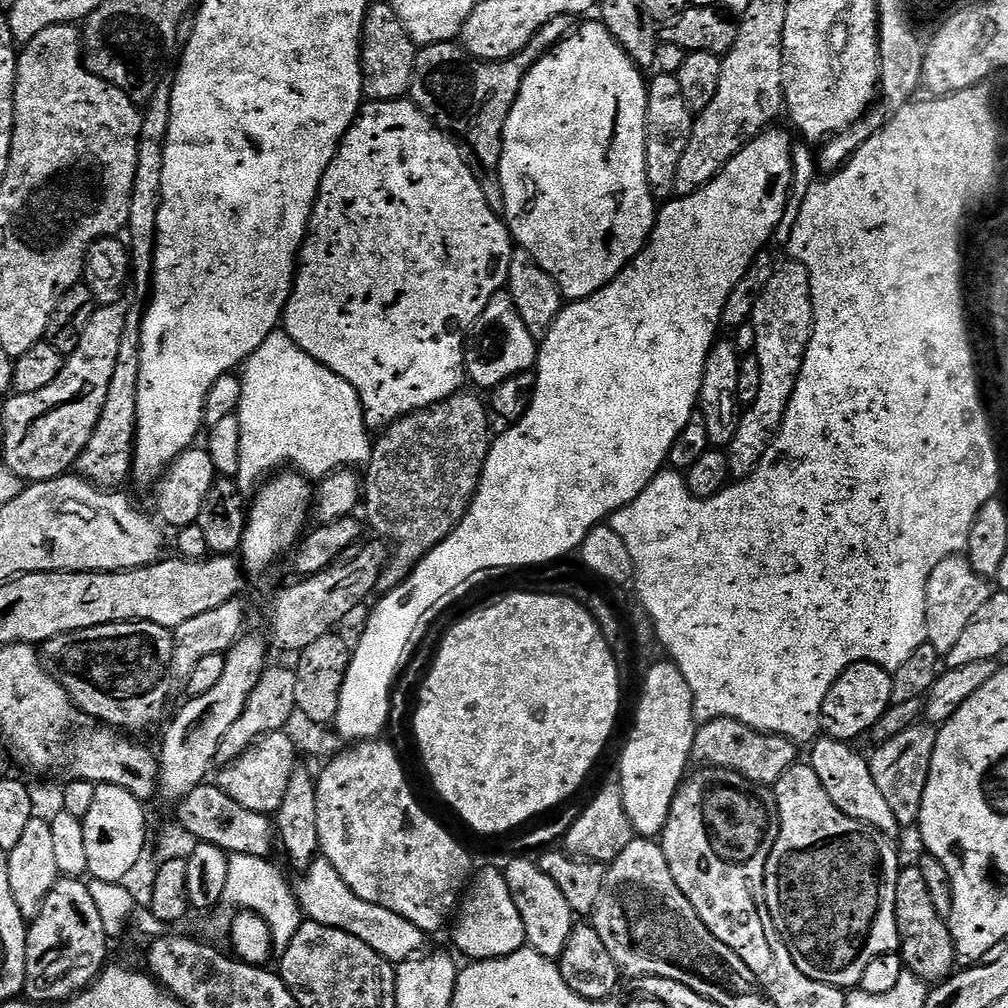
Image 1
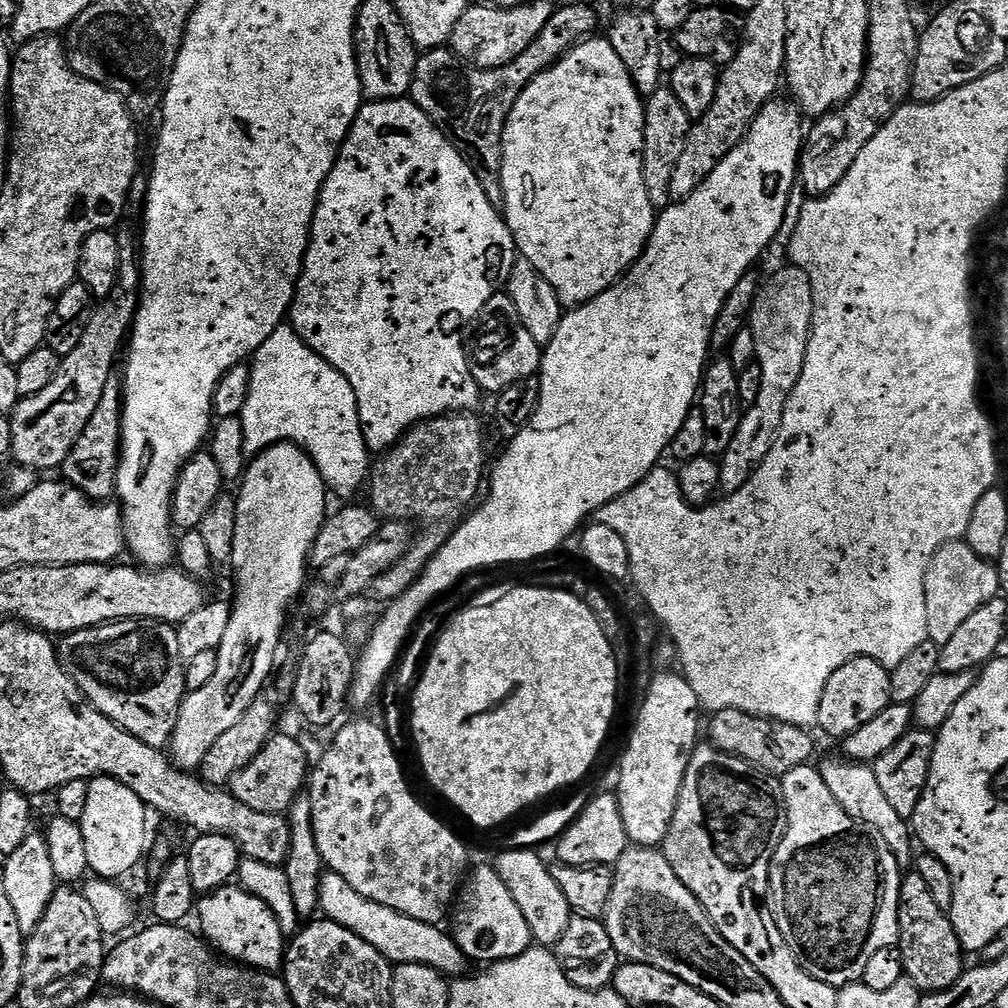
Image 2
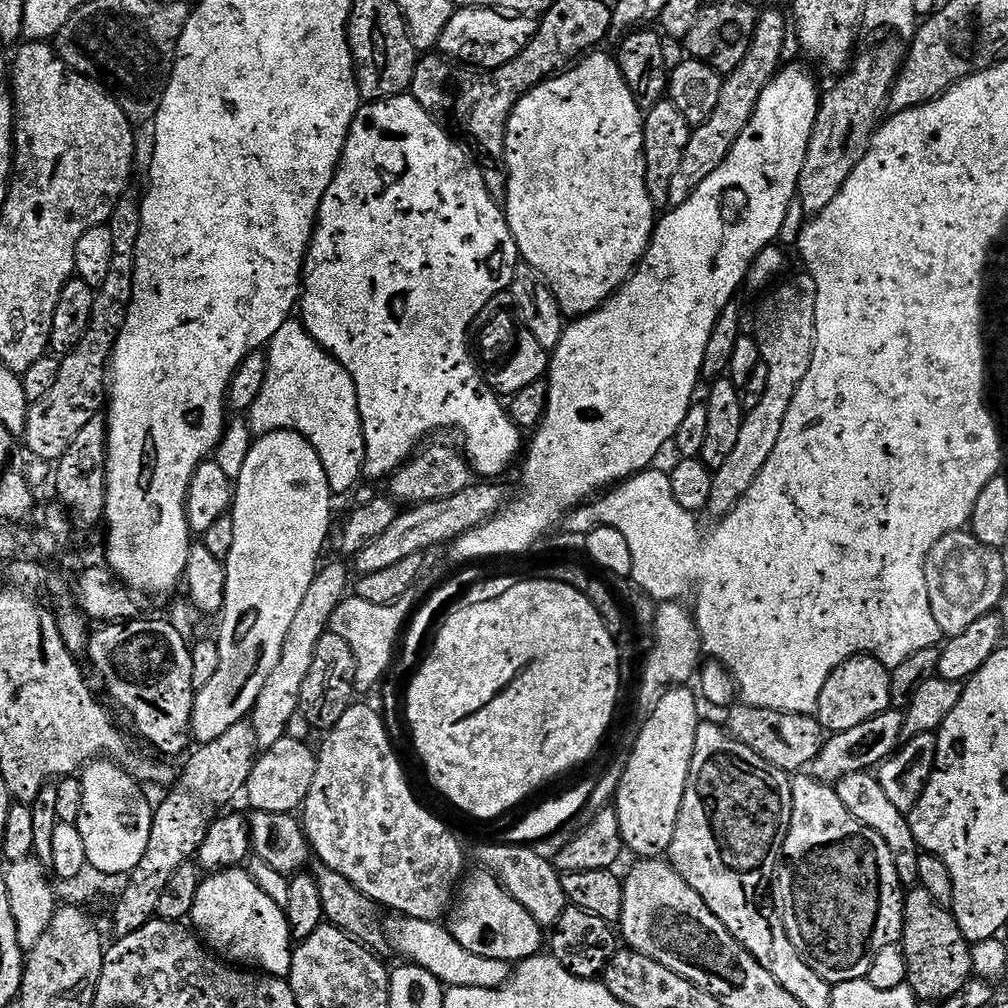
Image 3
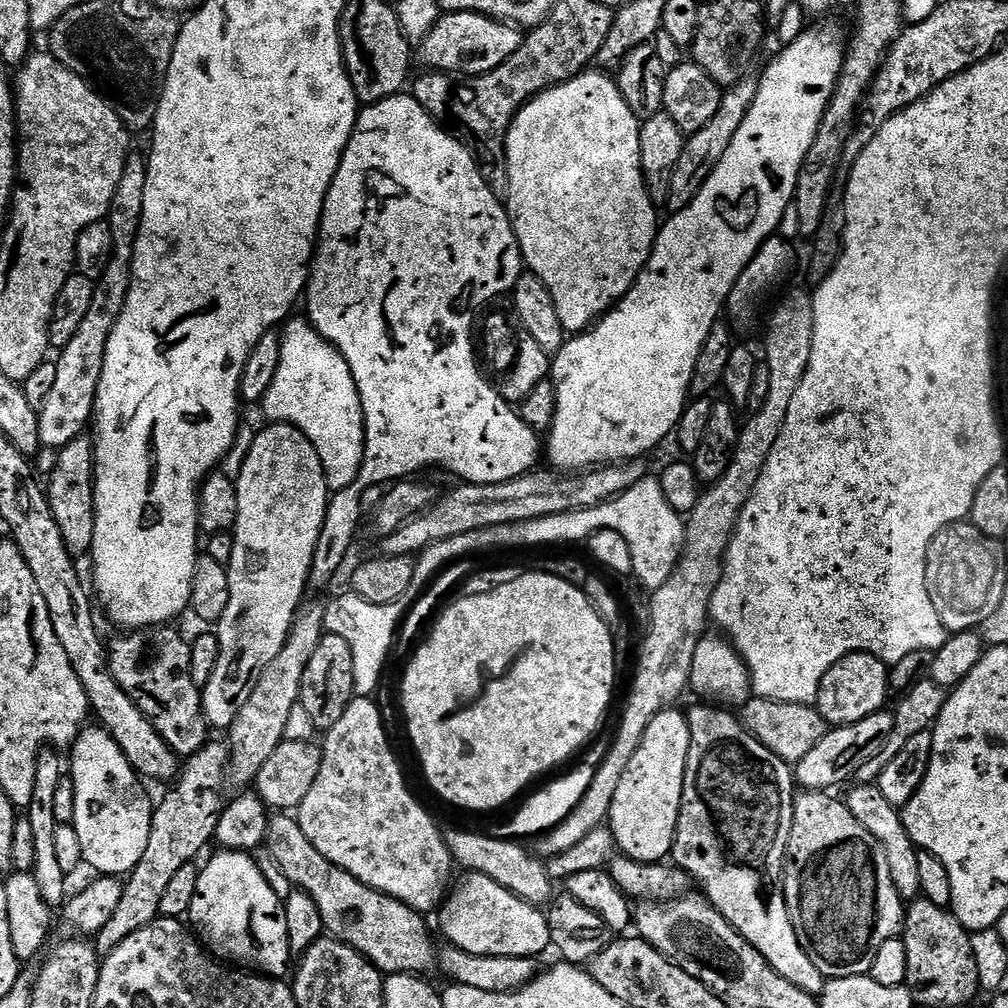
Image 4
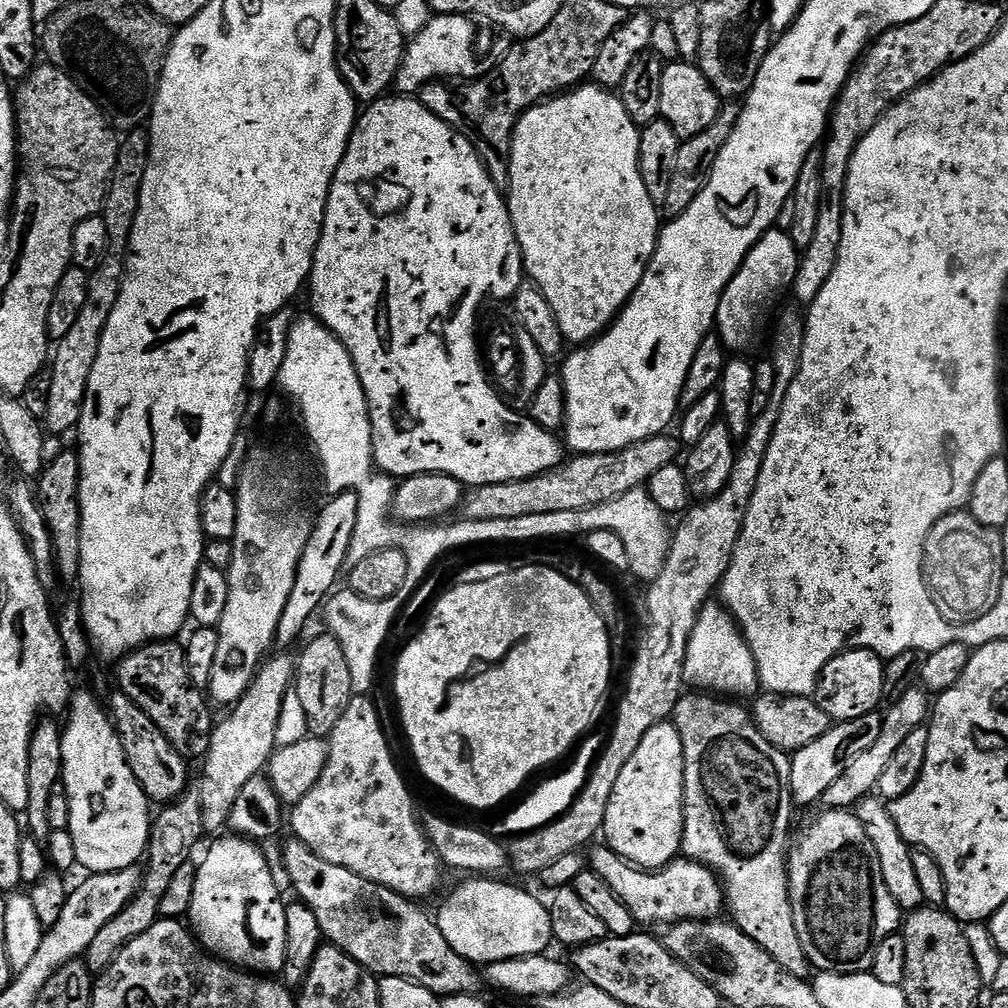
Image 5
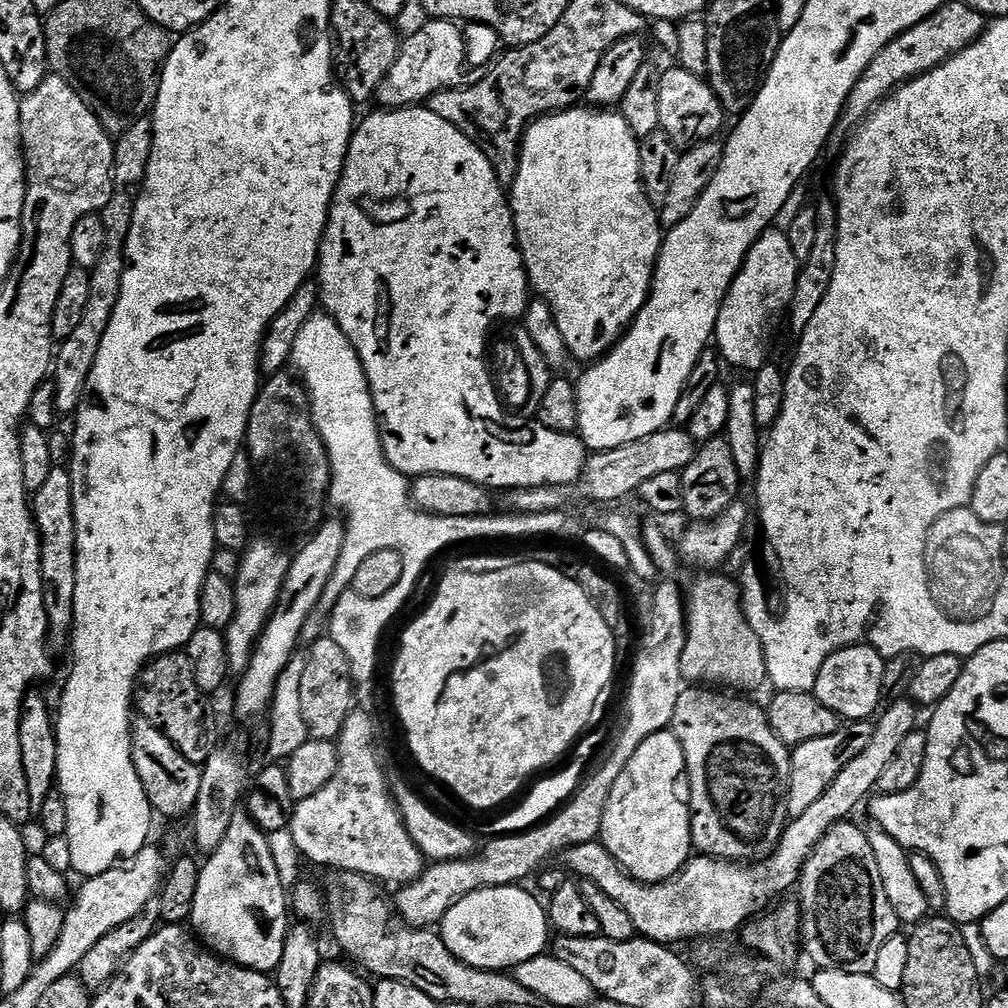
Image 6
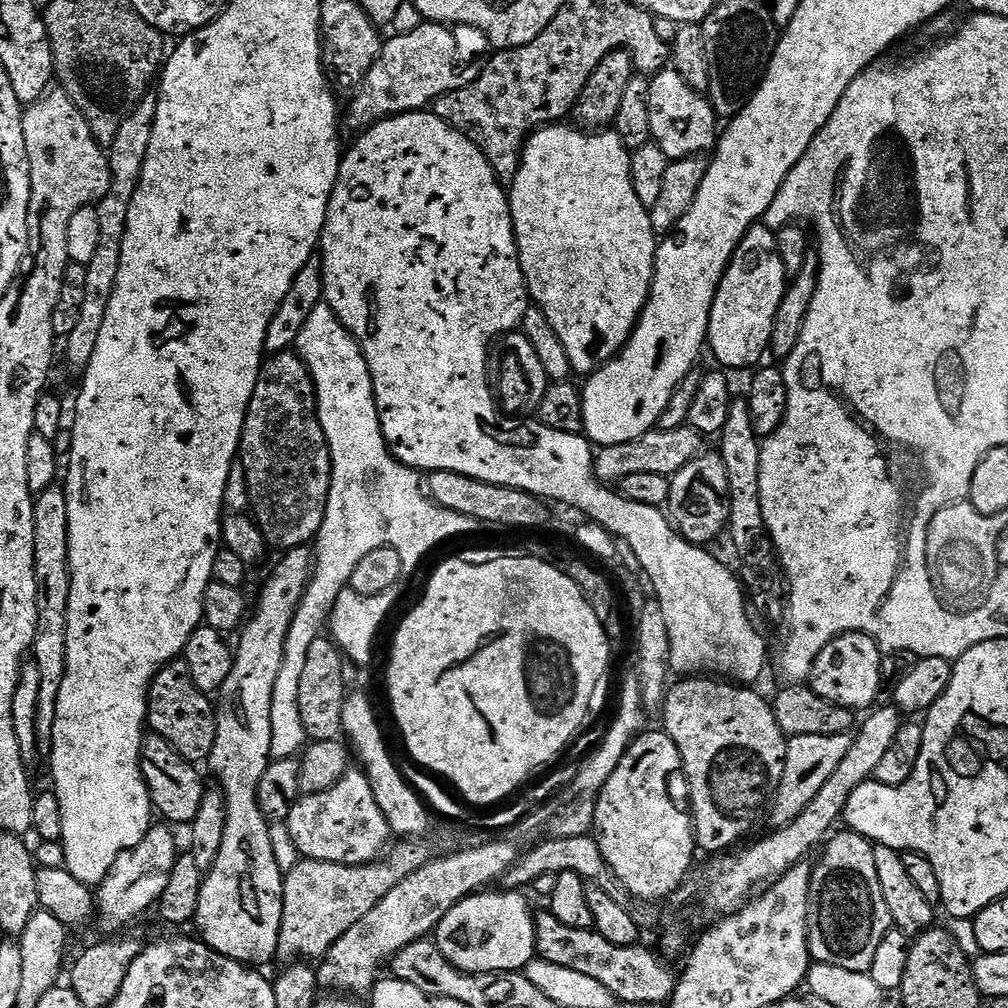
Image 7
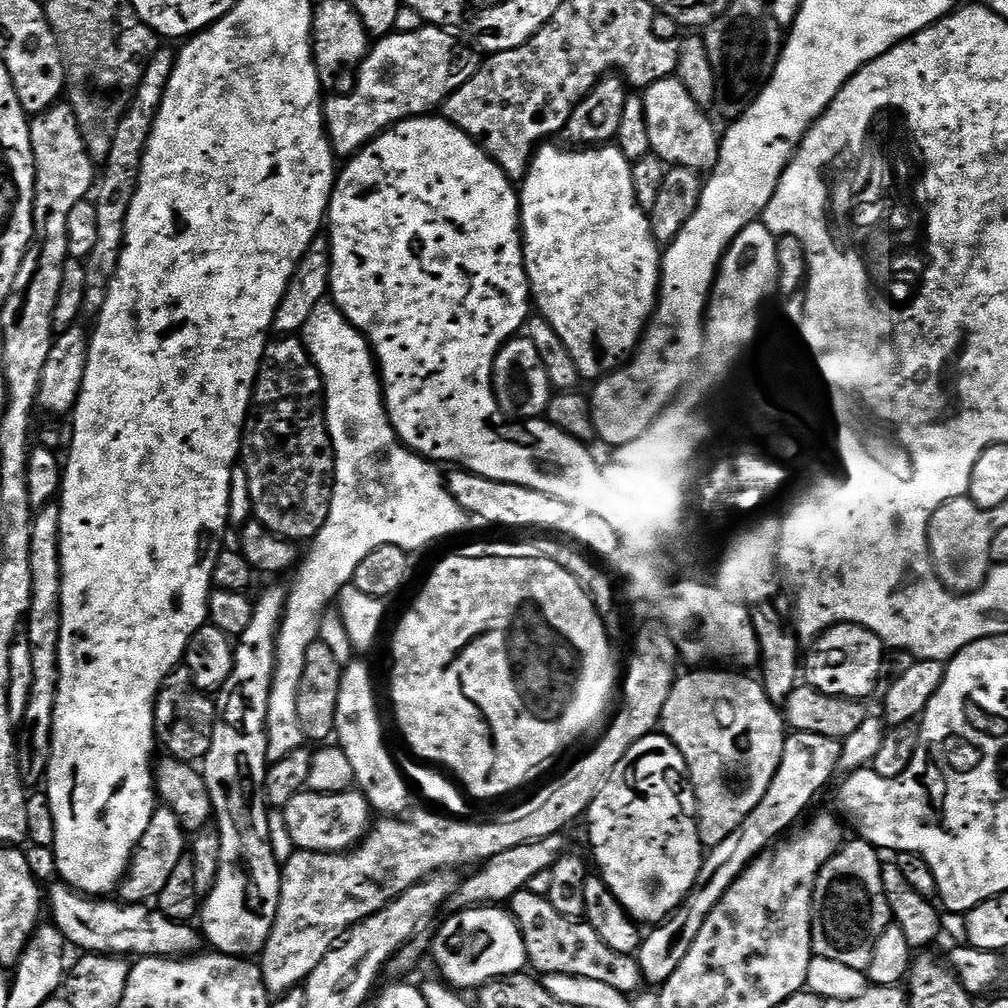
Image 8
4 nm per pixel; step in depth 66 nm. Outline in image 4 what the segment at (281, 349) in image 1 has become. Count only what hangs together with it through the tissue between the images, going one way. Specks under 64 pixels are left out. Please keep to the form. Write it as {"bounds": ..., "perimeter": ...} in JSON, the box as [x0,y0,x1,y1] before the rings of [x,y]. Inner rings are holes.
{"bounds":[262,318,364,493],"perimeter":[[[292,318],[280,332],[282,360],[262,401],[265,421],[293,424],[318,450],[333,493],[354,483],[364,451],[364,415],[346,358],[316,333],[306,318]]]}

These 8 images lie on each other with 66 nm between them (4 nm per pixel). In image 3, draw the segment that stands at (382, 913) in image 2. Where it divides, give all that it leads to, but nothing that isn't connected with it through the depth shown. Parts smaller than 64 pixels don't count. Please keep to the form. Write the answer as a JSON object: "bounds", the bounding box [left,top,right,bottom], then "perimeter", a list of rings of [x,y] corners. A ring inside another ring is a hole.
{"bounds":[386,914,514,990],"perimeter":[[[399,914],[391,917],[393,920],[386,924],[386,940],[392,948],[409,964],[417,964],[422,970],[434,974],[445,989],[458,986],[474,986],[480,990],[501,988],[514,971],[513,965],[507,960],[498,958],[482,958],[482,954],[473,954],[462,946],[449,932],[443,923],[435,920],[419,920]]]}

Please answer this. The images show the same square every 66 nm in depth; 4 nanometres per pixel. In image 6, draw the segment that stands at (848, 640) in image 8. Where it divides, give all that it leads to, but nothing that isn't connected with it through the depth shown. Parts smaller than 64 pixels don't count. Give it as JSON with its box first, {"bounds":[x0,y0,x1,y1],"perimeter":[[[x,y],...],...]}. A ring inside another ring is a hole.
{"bounds":[811,644,885,721],"perimeter":[[[852,644],[849,648],[839,648],[830,654],[830,658],[826,658],[826,662],[822,662],[822,670],[818,670],[811,693],[818,698],[818,702],[822,702],[822,706],[830,706],[830,710],[834,710],[834,714],[845,721],[875,717],[882,704],[884,662],[885,657],[874,650],[871,644]]]}

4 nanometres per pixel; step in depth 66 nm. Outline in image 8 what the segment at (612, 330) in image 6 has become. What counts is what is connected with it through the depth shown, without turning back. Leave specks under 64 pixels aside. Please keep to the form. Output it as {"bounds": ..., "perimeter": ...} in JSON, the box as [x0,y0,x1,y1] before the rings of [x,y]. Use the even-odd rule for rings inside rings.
{"bounds":[518,142,662,382],"perimeter":[[[556,142],[541,144],[536,150],[536,155],[532,157],[532,162],[528,165],[528,173],[524,175],[518,188],[524,269],[528,275],[530,300],[535,311],[543,316],[546,322],[550,322],[550,326],[554,326],[558,338],[562,338],[562,342],[566,342],[566,350],[570,350],[570,358],[574,358],[574,366],[578,366],[581,377],[585,381],[596,382],[607,376],[609,372],[616,371],[618,362],[623,361],[629,354],[635,353],[643,337],[644,329],[648,327],[652,319],[660,294],[662,248],[657,244],[652,233],[652,221],[649,213],[644,212],[642,206],[638,206],[638,198],[634,198],[632,161],[625,158],[622,150],[615,146],[584,146],[579,150],[573,150],[568,146],[563,147],[559,148]]]}

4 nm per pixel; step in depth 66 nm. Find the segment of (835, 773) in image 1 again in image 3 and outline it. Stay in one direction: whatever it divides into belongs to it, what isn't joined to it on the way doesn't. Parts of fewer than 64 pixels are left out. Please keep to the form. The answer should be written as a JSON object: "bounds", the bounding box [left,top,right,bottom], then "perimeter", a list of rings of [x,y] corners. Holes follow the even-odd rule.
{"bounds":[835,771,921,886],"perimeter":[[[871,771],[858,774],[846,774],[846,778],[837,780],[835,785],[838,798],[842,798],[842,806],[858,818],[870,830],[874,830],[890,846],[890,854],[894,858],[894,870],[898,870],[901,885],[912,886],[918,881],[918,858],[921,854],[920,843],[914,838],[914,830],[910,826],[908,817],[898,806],[890,802],[890,797],[883,792],[879,779]]]}

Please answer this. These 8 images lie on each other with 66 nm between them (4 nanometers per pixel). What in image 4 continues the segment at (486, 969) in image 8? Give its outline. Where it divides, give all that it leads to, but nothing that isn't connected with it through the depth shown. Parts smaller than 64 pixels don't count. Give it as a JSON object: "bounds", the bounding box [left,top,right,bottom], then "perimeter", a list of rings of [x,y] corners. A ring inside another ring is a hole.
{"bounds":[439,872,552,957],"perimeter":[[[469,872],[463,877],[465,880],[460,885],[457,883],[451,889],[450,895],[445,899],[439,909],[440,928],[449,945],[453,948],[461,948],[470,954],[479,956],[530,956],[539,957],[539,952],[549,951],[552,939],[550,938],[550,926],[548,917],[537,905],[528,904],[522,898],[510,894],[494,878],[486,878],[477,872]]]}

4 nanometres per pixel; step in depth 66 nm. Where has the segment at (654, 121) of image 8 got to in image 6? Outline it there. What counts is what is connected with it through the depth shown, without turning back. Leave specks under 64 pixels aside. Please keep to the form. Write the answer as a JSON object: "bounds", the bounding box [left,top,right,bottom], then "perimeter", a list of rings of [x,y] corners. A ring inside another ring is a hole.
{"bounds":[658,66,726,150],"perimeter":[[[679,66],[661,71],[658,86],[658,118],[660,131],[664,132],[677,149],[687,150],[693,144],[701,144],[703,140],[711,140],[724,124],[726,113],[718,102],[714,90],[704,76],[690,74],[690,70]]]}

